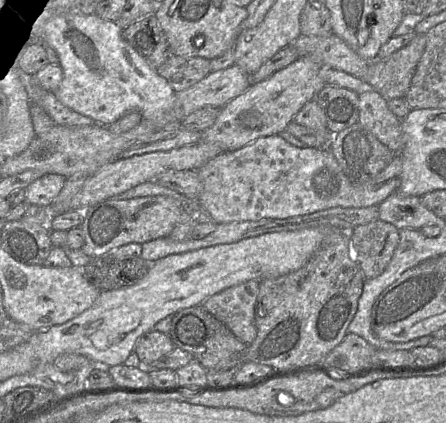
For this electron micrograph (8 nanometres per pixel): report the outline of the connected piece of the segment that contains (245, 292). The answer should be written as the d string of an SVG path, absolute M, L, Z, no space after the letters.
M249 280L210 296L200 305L238 339L250 345L257 335L255 304L258 292L259 281Z

